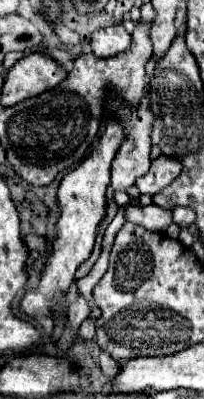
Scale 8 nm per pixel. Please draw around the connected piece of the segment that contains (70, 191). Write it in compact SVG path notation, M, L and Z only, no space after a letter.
M108 119L106 129L102 137L98 139L98 145L84 159L84 163L80 163L76 169L64 175L58 187L56 197L58 197L60 217L56 221L56 237L52 239L52 253L48 255L42 267L40 285L20 299L20 311L24 311L26 315L32 315L48 335L52 335L52 329L54 329L52 309L62 301L64 291L74 281L76 269L90 257L94 249L94 243L98 237L98 225L106 215L106 187L110 185L110 163L116 151L120 149L122 139L126 139L122 123L118 119Z

